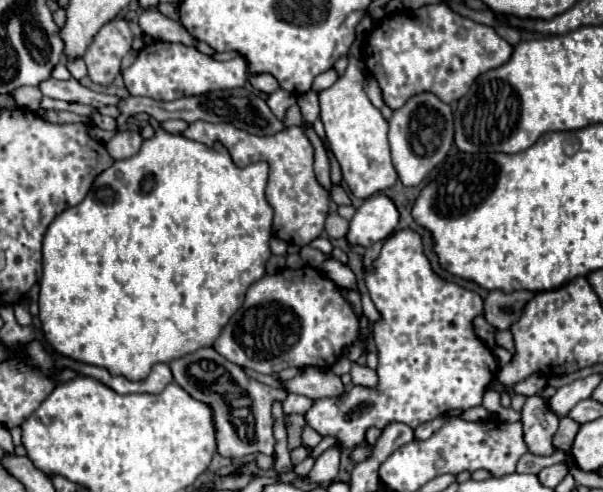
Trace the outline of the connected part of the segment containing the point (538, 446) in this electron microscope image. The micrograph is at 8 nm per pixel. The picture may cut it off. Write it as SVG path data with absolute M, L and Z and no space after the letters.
M541 393L525 399L525 405L521 409L521 423L523 439L531 453L535 455L555 453L551 439L559 427L559 417L547 407L547 399Z

